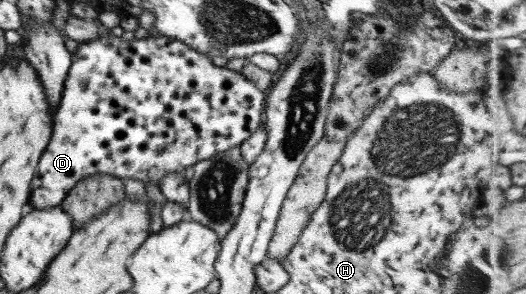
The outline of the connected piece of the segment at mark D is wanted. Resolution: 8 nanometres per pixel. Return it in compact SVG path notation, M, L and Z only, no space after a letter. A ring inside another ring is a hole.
M109 29L108 34L102 34L93 40L86 40L78 43L78 49L70 55L70 66L63 83L63 90L59 104L52 116L52 131L46 144L45 150L39 157L34 177L31 179L30 196L27 210L45 210L45 208L55 208L63 202L67 191L81 179L88 176L113 175L118 179L140 180L144 186L147 182L159 184L160 178L169 173L180 173L186 166L191 166L200 160L211 159L218 152L223 152L228 148L239 146L242 140L248 138L256 128L260 128L260 116L264 112L264 102L266 93L257 85L249 82L241 73L231 71L224 67L213 66L211 59L205 57L200 52L195 52L187 44L180 40L166 39L164 36L147 35L141 39L123 41L121 37L113 35Z

